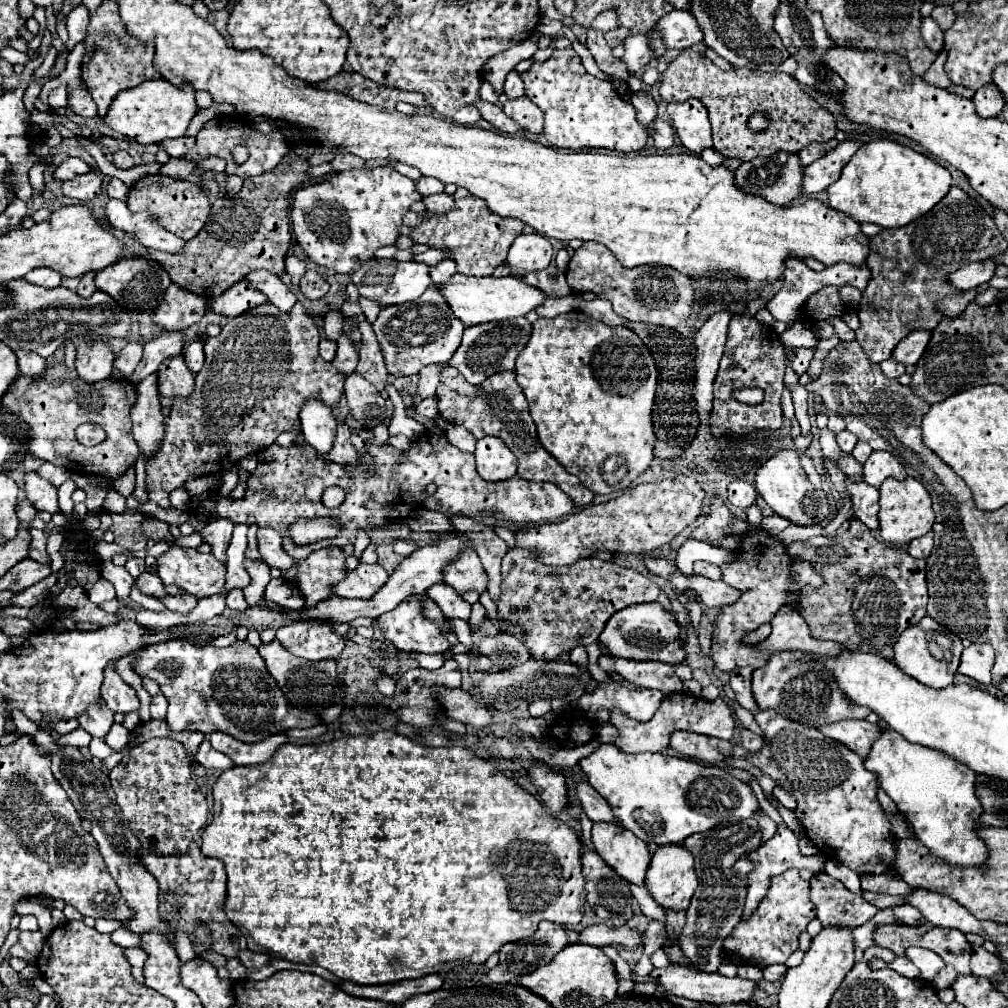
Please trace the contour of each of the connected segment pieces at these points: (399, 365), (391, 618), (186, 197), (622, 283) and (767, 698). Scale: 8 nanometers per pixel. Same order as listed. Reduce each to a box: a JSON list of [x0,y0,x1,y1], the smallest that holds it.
[[372,285,464,377],[376,595,450,655],[128,175,210,241],[566,243,692,327],[752,651,870,727]]

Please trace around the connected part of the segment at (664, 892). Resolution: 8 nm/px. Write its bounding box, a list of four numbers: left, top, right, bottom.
[646,845,698,911]

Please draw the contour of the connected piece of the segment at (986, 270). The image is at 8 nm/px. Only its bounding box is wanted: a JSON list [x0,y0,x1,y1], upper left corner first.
[946,259,994,289]

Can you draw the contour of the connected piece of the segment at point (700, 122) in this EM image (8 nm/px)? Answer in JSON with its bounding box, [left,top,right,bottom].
[668,99,712,155]

